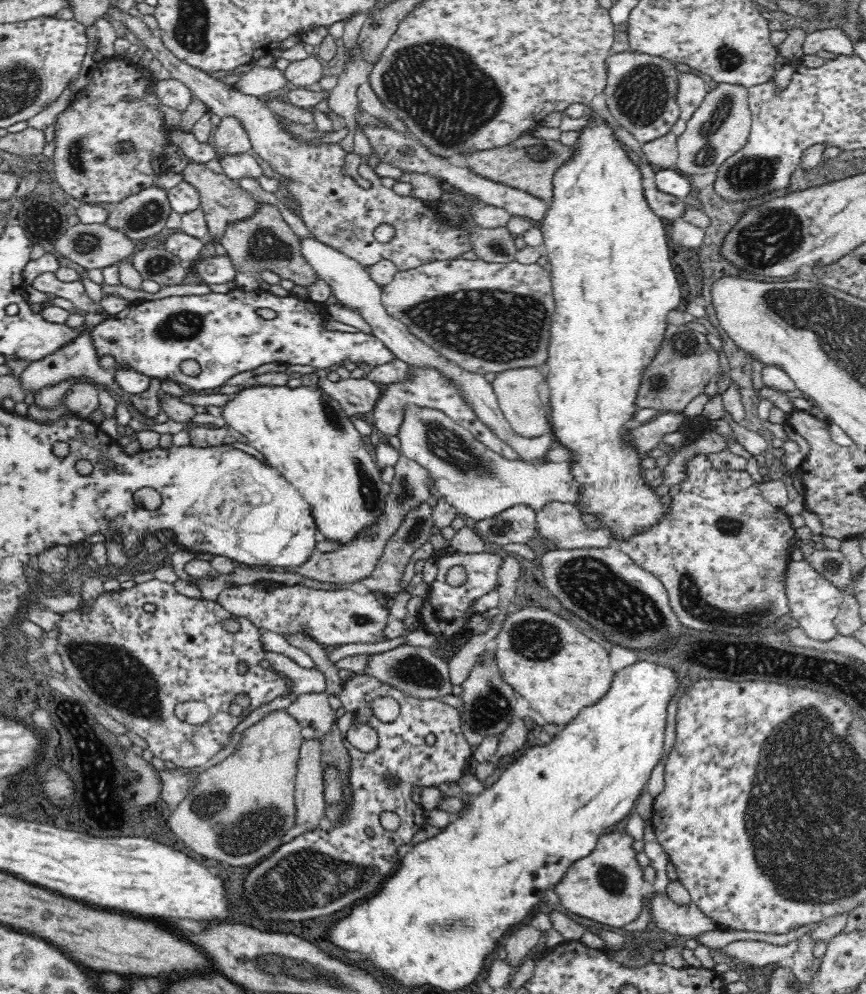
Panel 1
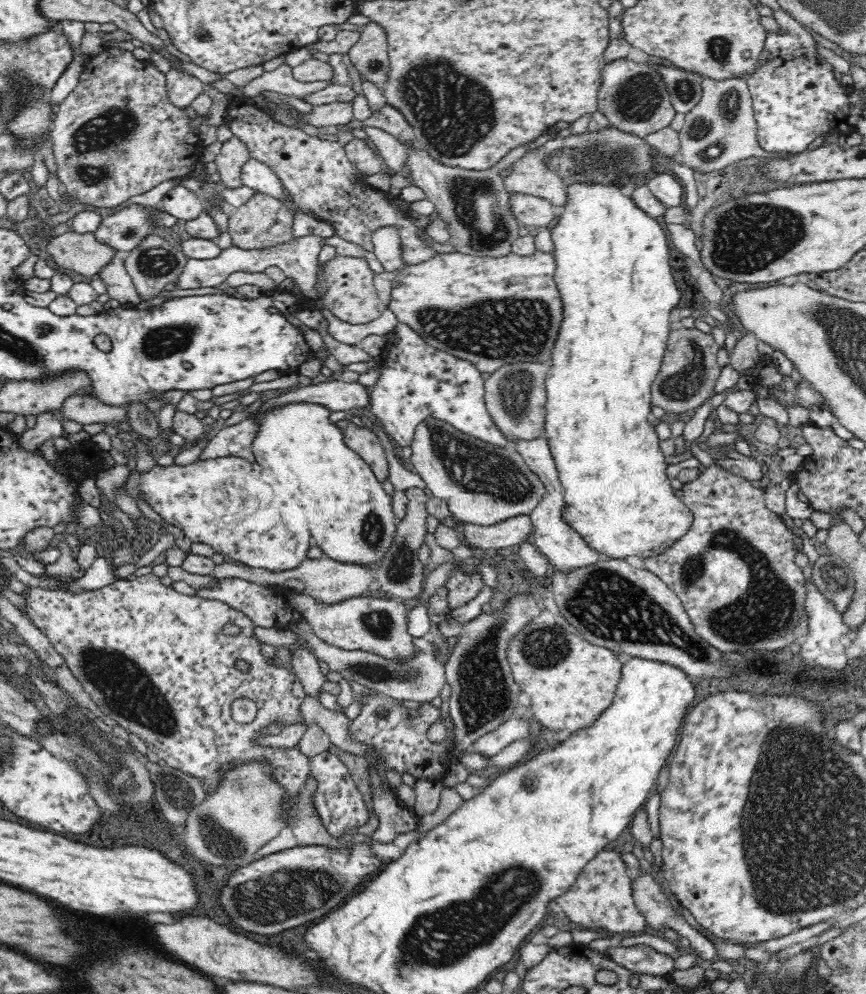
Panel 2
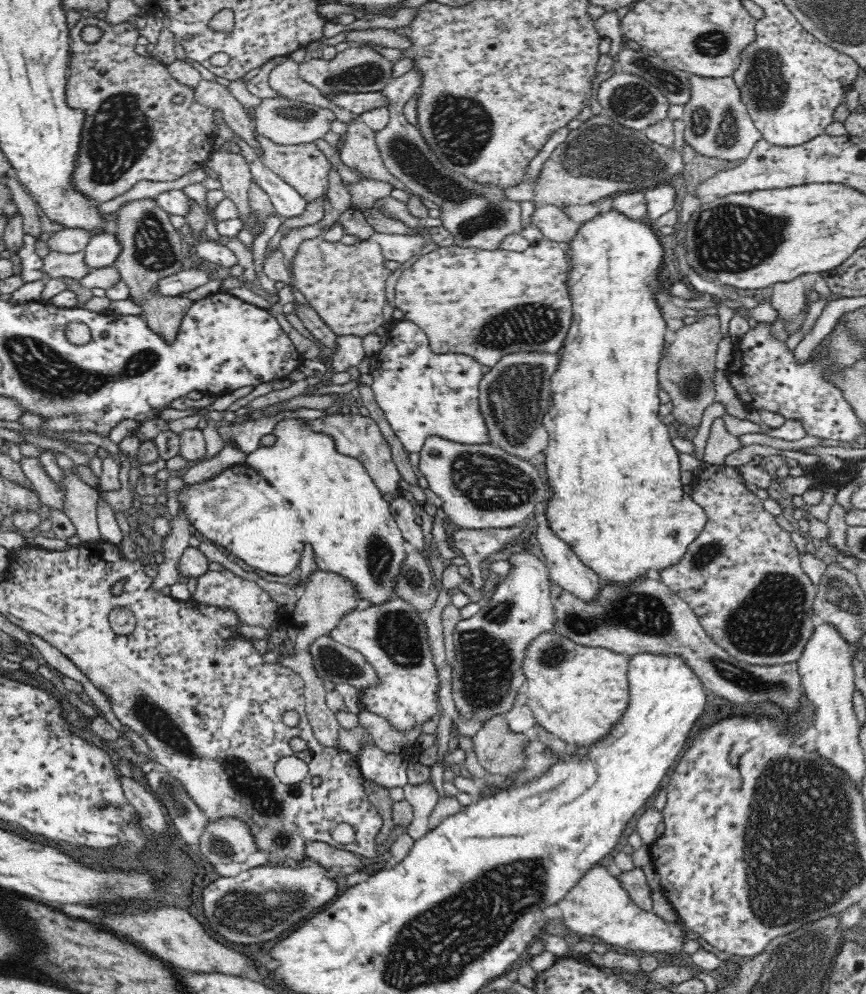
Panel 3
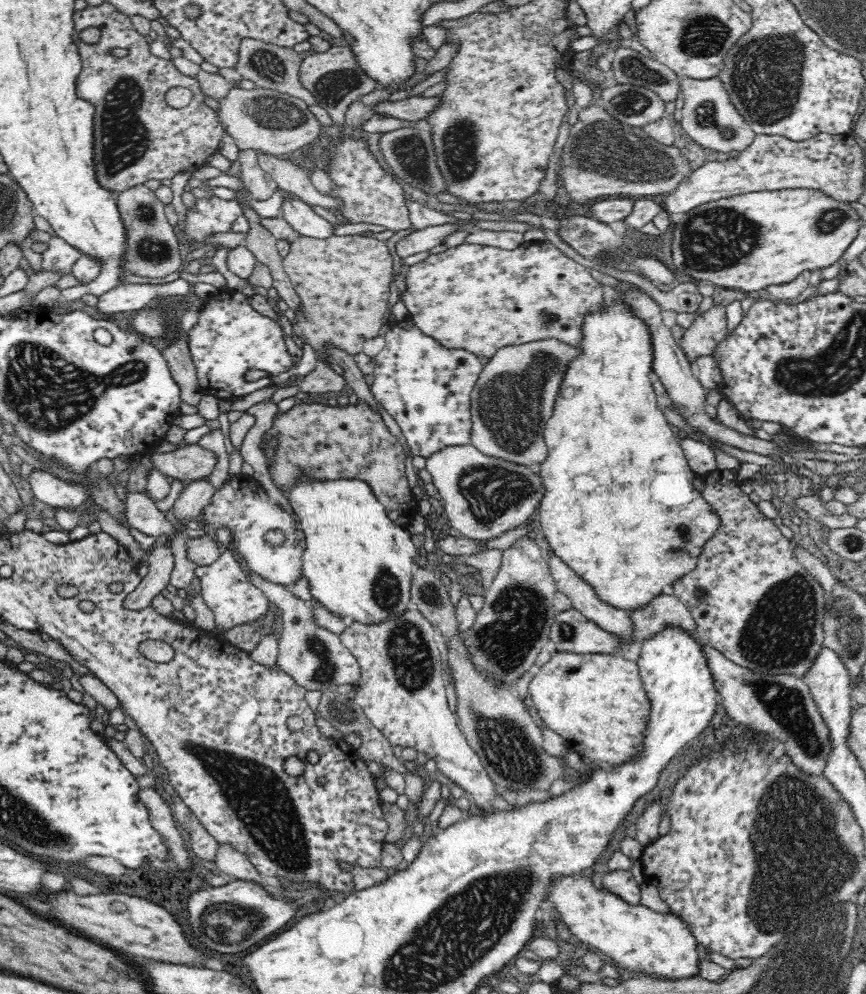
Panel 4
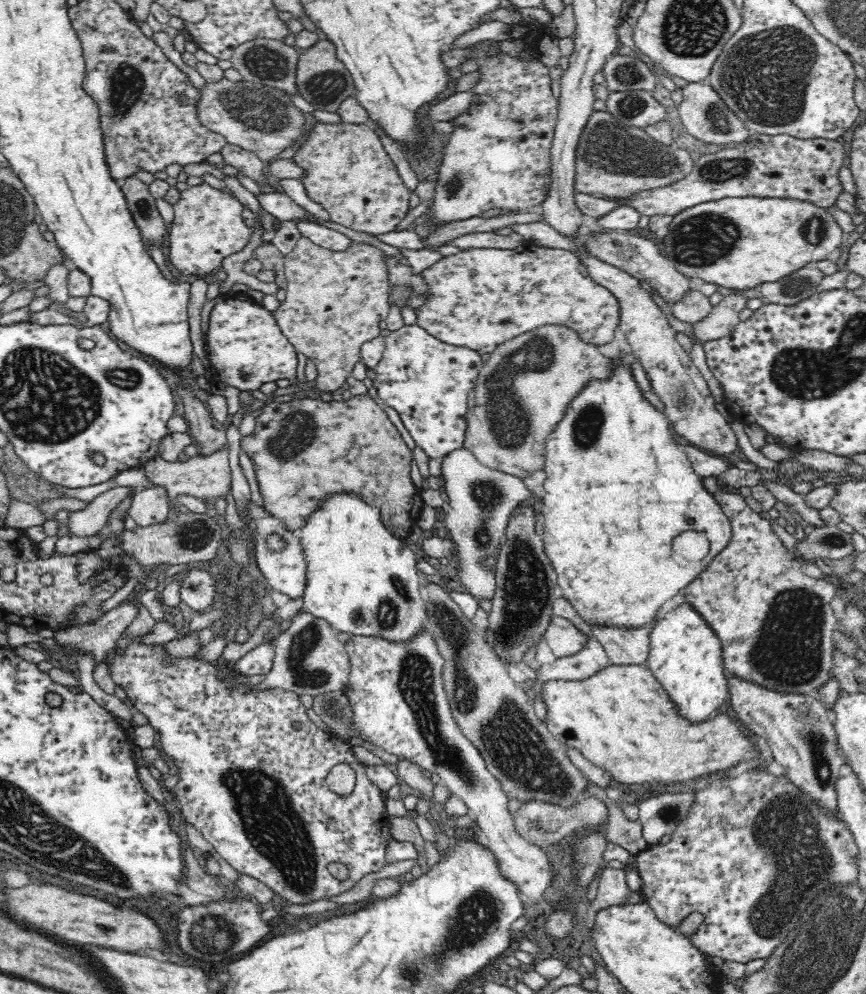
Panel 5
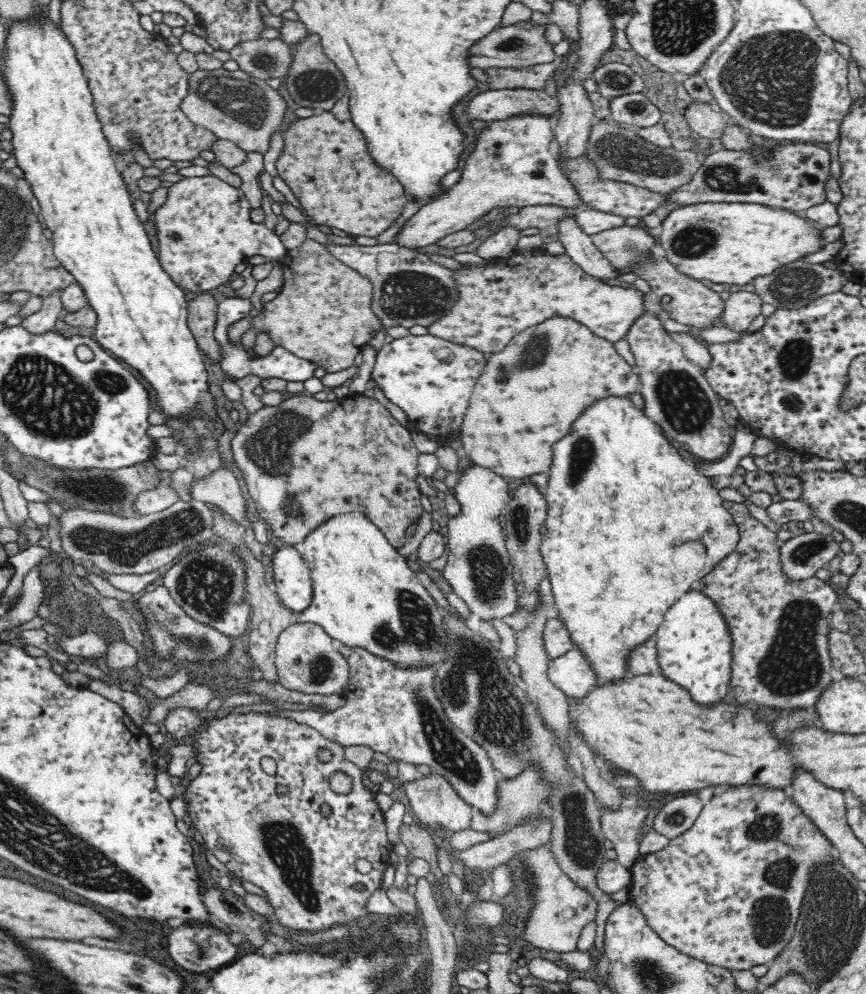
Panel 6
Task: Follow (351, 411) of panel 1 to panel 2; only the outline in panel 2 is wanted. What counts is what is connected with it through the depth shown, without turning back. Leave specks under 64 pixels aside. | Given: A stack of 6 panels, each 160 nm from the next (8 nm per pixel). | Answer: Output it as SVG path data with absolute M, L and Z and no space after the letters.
M322 380L308 386L298 385L280 397L266 401L262 407L268 410L274 404L286 404L286 402L312 402L329 408L331 412L340 412L340 410L346 412L367 410L371 398L366 391L366 386L358 381Z

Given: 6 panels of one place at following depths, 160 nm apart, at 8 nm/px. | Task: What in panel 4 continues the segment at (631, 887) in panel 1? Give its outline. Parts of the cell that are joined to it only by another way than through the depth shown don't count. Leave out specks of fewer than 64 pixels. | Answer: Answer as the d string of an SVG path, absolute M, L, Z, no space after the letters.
M578 874L562 877L549 890L550 902L575 937L604 952L618 968L633 973L657 974L661 978L684 978L699 974L698 942L678 915L628 904L617 894L608 892L603 885L596 887L593 876Z

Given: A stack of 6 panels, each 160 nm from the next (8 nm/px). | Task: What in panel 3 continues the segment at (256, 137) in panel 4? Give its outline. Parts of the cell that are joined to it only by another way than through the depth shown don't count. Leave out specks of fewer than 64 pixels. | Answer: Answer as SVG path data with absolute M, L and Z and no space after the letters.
M282 96L280 98L262 99L262 104L256 107L253 124L255 125L255 132L263 134L276 144L288 145L314 142L314 140L322 138L330 130L331 123L336 119L337 116L331 108L295 102Z

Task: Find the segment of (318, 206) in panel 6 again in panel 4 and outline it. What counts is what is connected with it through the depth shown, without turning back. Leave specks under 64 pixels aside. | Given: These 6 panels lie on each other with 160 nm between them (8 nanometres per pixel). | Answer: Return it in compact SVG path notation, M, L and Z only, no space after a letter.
M342 139L332 148L330 158L332 160L328 164L327 174L338 185L338 190L334 190L331 196L342 199L344 208L340 213L346 215L350 223L366 222L384 226L393 232L411 228L409 211L404 205L405 198L411 193L392 175L382 170L376 158L366 150L364 141Z

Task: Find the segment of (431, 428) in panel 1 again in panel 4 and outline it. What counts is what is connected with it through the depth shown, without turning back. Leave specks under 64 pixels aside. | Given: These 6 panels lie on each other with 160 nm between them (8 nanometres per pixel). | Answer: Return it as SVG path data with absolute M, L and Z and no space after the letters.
M471 442L432 452L426 456L425 468L444 502L442 510L451 528L474 540L489 541L507 530L526 525L545 493L539 472L523 464L488 456Z

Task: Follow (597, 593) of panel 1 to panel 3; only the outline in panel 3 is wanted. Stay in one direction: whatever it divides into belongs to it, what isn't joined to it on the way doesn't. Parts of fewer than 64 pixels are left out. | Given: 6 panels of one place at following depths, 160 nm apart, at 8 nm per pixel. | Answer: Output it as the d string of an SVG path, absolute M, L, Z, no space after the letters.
M638 576L632 580L632 584L614 584L601 580L598 594L586 602L574 596L569 590L562 592L554 599L553 608L556 616L554 627L557 633L586 647L606 648L627 657L640 653L652 653L654 655L676 655L684 659L686 665L696 673L698 679L710 692L738 704L746 702L774 702L784 708L784 714L796 716L800 706L800 673L795 662L790 664L778 664L775 666L750 665L730 656L720 646L716 645L702 628L695 612L688 606L687 601L682 600L672 589L668 588L661 580L655 580L648 576Z

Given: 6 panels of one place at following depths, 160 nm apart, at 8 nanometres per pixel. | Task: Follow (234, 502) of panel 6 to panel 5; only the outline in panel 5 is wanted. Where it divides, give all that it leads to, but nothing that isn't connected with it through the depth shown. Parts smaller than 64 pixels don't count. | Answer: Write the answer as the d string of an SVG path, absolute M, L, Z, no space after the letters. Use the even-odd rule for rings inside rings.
M220 446L220 450L212 454L199 454L185 459L168 462L159 454L143 464L146 476L158 487L164 487L170 497L177 494L189 494L197 498L216 498L226 496L230 490L231 474L228 465L228 449ZM117 486L88 502L84 510L71 511L67 518L68 529L76 536L94 536L104 530L114 507L132 492L132 487Z

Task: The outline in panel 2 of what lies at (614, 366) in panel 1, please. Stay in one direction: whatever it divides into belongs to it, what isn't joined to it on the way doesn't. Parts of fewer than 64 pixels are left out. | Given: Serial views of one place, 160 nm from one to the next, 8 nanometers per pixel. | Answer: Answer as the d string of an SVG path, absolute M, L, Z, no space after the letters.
M573 183L567 187L566 204L558 210L560 220L551 229L550 238L553 242L553 255L556 261L554 281L562 299L562 320L560 330L550 354L551 366L545 380L547 401L545 404L545 427L547 441L555 460L559 479L561 480L565 499L563 510L564 520L574 529L584 540L587 546L591 546L596 552L607 558L628 558L628 556L654 556L664 552L672 542L682 538L694 515L690 509L682 503L680 497L674 495L670 479L666 477L666 460L660 453L658 436L655 432L655 421L651 418L651 390L650 386L658 371L660 370L664 353L667 349L667 342L670 329L670 312L676 308L681 299L681 292L676 286L672 276L672 268L668 259L668 242L666 232L658 224L656 219L650 217L642 208L638 208L633 203L632 196L625 196L622 187L617 183Z

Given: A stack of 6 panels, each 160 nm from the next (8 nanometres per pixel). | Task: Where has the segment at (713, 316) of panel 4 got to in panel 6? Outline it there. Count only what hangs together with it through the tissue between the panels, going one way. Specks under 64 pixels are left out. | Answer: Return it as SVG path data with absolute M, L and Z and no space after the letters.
M734 292L724 302L719 325L736 332L746 331L754 316L760 314L763 300L752 292Z

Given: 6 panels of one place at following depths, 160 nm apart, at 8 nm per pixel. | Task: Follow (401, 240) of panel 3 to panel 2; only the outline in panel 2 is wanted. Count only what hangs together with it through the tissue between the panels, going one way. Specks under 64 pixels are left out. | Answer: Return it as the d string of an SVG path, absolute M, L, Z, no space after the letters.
M381 227L372 232L374 254L383 266L384 272L394 272L402 267L402 249L400 249L398 227Z

